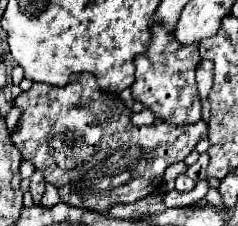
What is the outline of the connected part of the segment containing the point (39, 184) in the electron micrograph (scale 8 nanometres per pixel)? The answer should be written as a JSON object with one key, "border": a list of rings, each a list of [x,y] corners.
{"border":[[[38,170],[30,177],[29,192],[32,194],[36,206],[41,203],[41,197],[45,192],[45,184],[44,177]]]}

